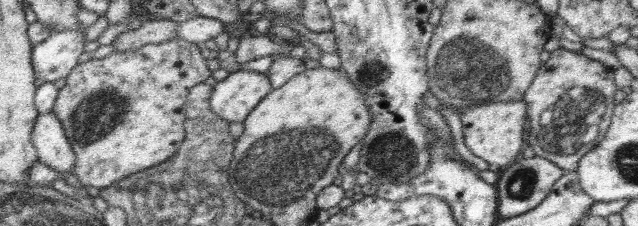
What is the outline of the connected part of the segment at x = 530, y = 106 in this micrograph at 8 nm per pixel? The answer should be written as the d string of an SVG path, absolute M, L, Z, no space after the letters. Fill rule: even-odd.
M565 48L552 51L550 57L546 63L541 64L535 80L531 82L524 96L526 115L531 124L531 133L527 141L535 155L549 159L565 172L576 172L581 157L593 150L605 138L609 130L610 119L614 113L614 94L617 89L614 82L614 70L605 67L599 61L589 59L581 52L573 52Z

